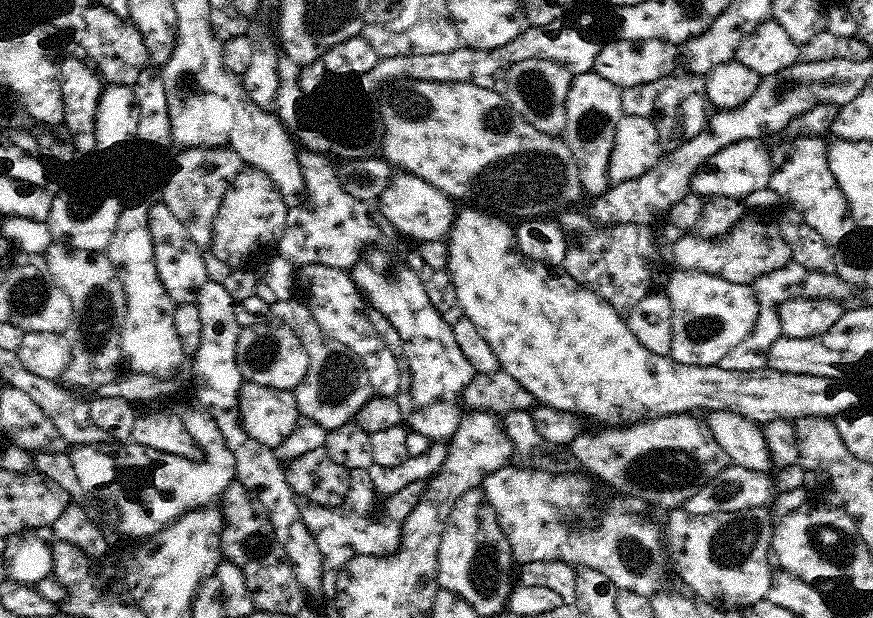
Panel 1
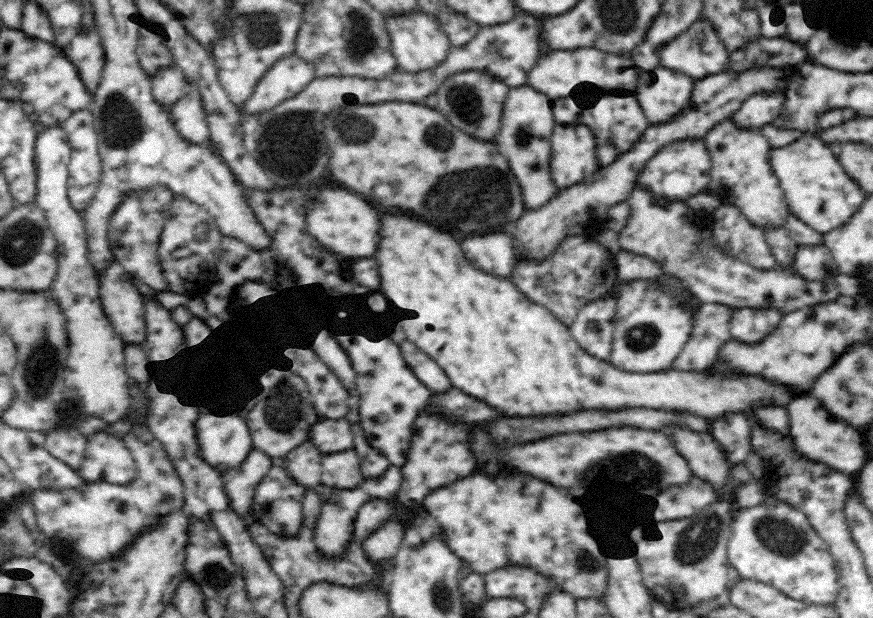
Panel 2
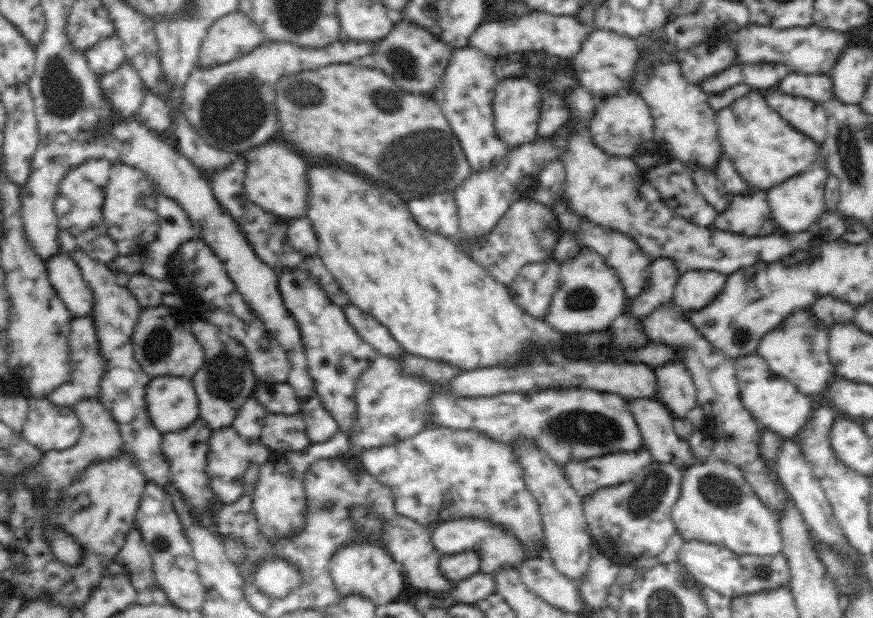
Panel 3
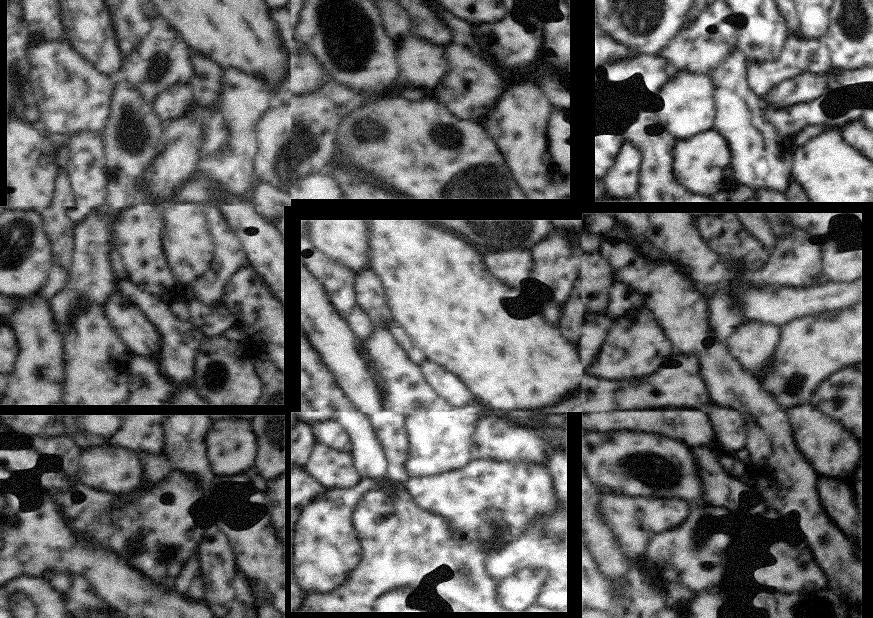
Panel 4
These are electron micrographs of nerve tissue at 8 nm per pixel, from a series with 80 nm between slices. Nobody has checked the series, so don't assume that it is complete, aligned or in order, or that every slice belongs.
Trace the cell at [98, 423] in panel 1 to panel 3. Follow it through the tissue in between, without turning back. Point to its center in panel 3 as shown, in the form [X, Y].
[11, 408]

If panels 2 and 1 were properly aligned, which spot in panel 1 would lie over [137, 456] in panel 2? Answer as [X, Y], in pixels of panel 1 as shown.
[187, 423]

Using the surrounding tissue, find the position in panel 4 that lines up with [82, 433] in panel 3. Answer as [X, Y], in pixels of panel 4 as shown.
[138, 476]

